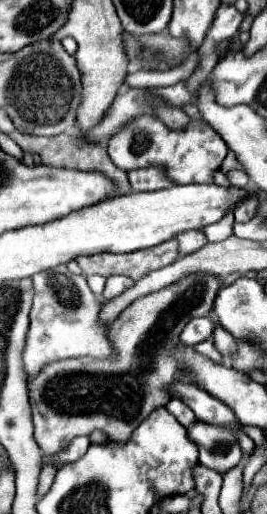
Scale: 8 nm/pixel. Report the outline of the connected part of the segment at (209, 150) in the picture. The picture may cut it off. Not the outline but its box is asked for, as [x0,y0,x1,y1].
[107,116,227,184]

